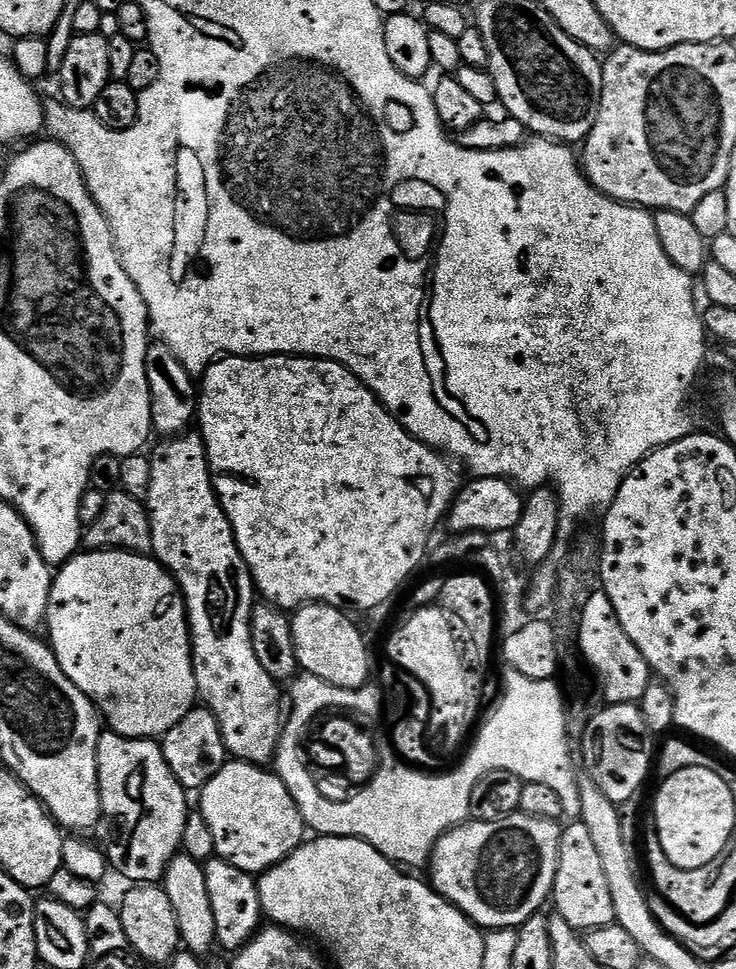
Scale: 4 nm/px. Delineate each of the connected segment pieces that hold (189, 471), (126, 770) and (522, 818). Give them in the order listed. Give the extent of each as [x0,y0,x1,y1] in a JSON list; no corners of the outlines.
[[146,430,286,765],[96,730,190,886],[430,812,561,930]]

